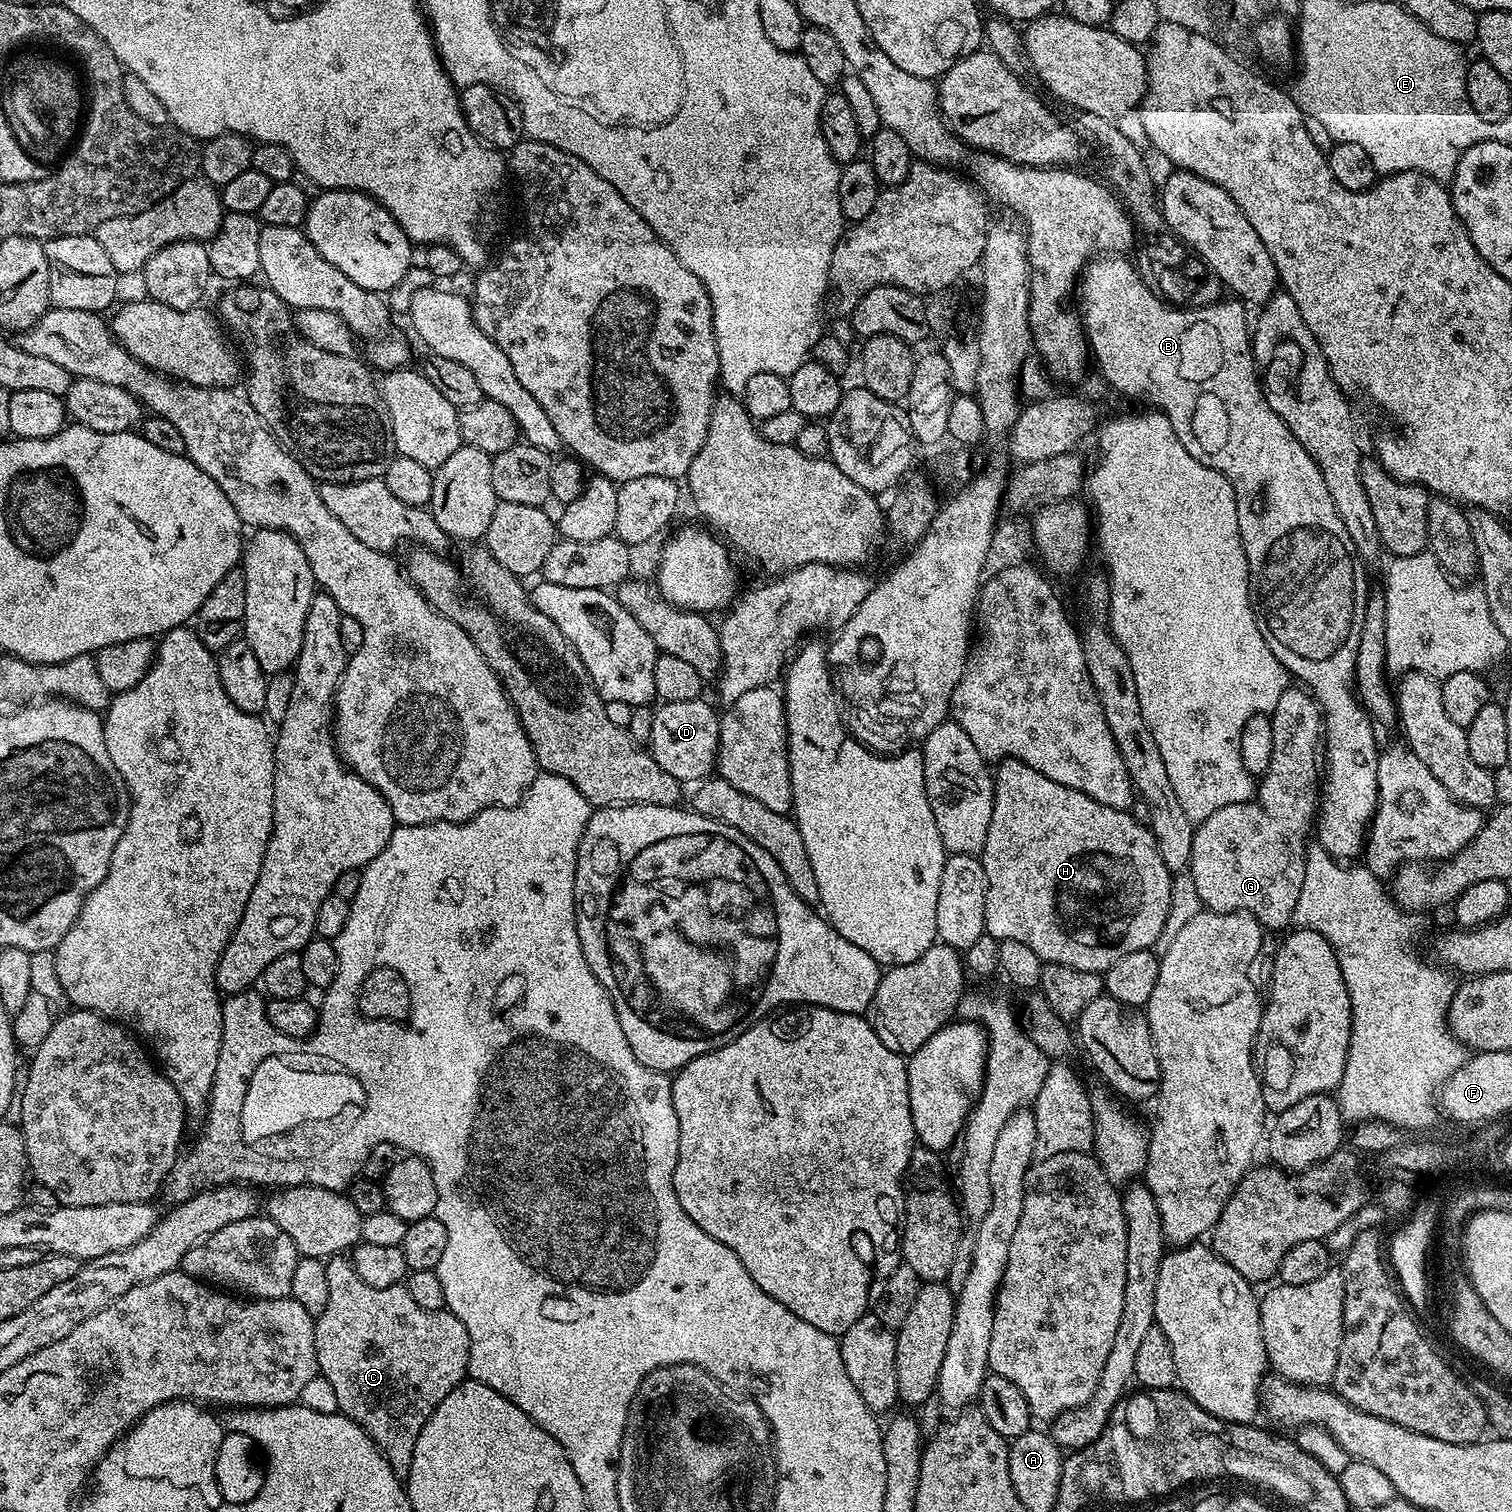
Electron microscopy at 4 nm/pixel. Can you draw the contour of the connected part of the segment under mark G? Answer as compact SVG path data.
M1288 687L1271 708L1270 719L1274 734L1270 766L1259 777L1254 792L1254 800L1260 804L1247 802L1222 806L1210 820L1199 821L1194 828L1194 846L1187 866L1194 878L1194 887L1198 889L1198 898L1202 898L1207 911L1249 912L1265 930L1287 929L1293 923L1294 906L1298 906L1298 894L1302 894L1302 878L1306 878L1307 836L1310 836L1318 811L1316 751L1322 748L1320 705L1303 687Z

